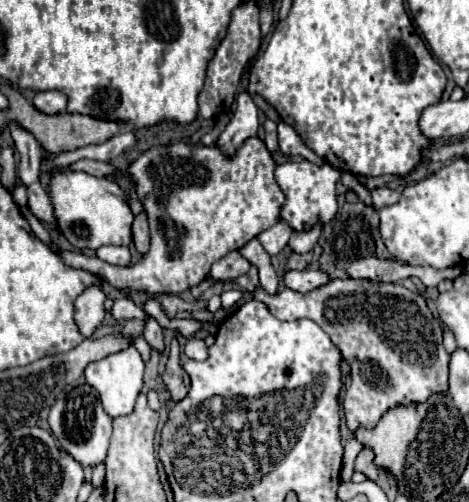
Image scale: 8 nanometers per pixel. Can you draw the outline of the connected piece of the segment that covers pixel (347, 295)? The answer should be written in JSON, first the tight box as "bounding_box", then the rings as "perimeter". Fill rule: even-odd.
{"bounding_box":[254,280,450,432],"perimeter":[[[330,280],[328,284],[300,294],[296,290],[284,288],[278,294],[266,294],[262,288],[256,288],[254,298],[264,300],[270,312],[280,320],[310,318],[314,320],[336,344],[342,358],[350,366],[350,386],[344,396],[344,414],[348,430],[356,432],[358,426],[376,428],[380,418],[394,406],[424,404],[432,394],[448,392],[448,360],[450,354],[442,344],[442,322],[436,320],[426,304],[426,298],[418,292],[410,292],[402,284],[384,284],[372,280]]]}

